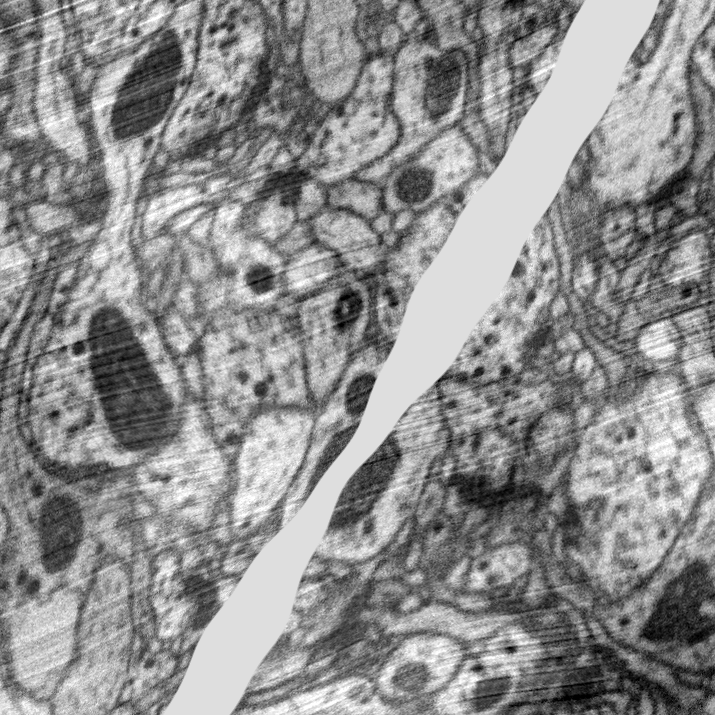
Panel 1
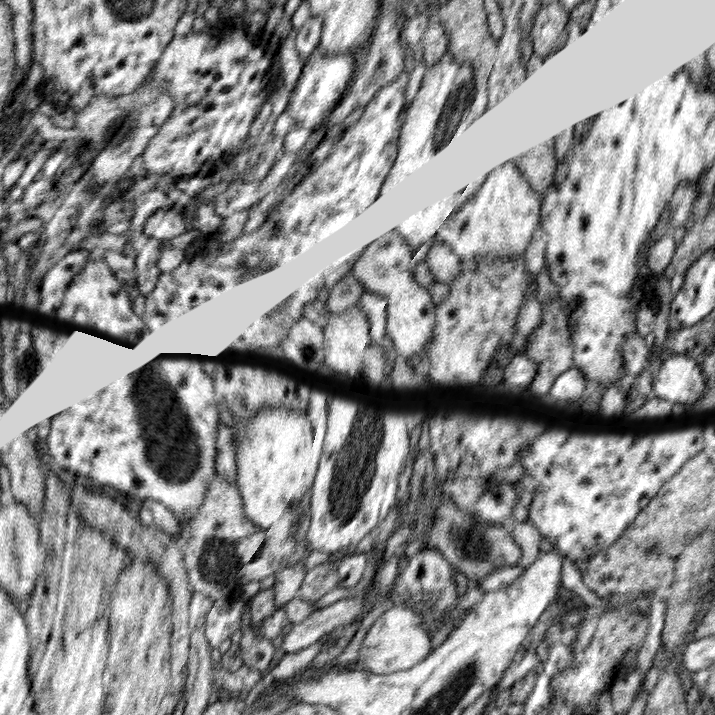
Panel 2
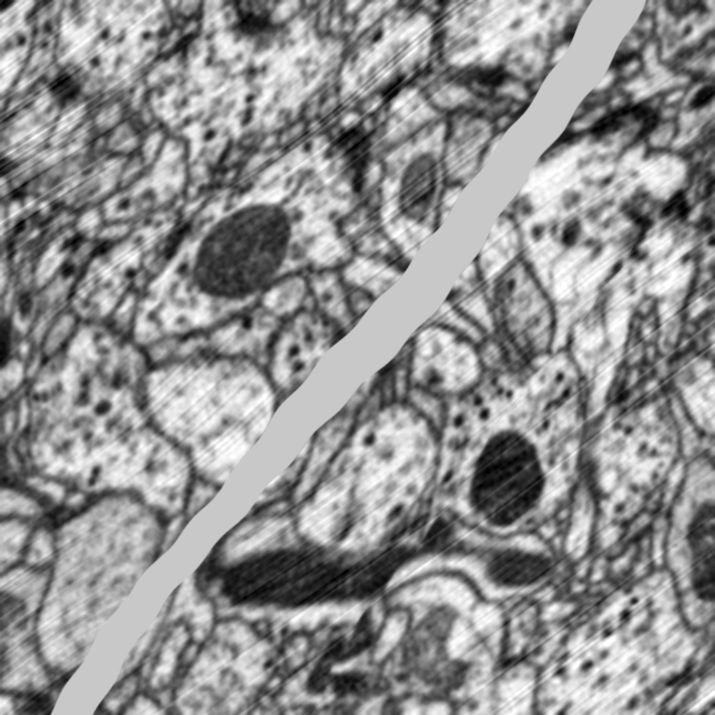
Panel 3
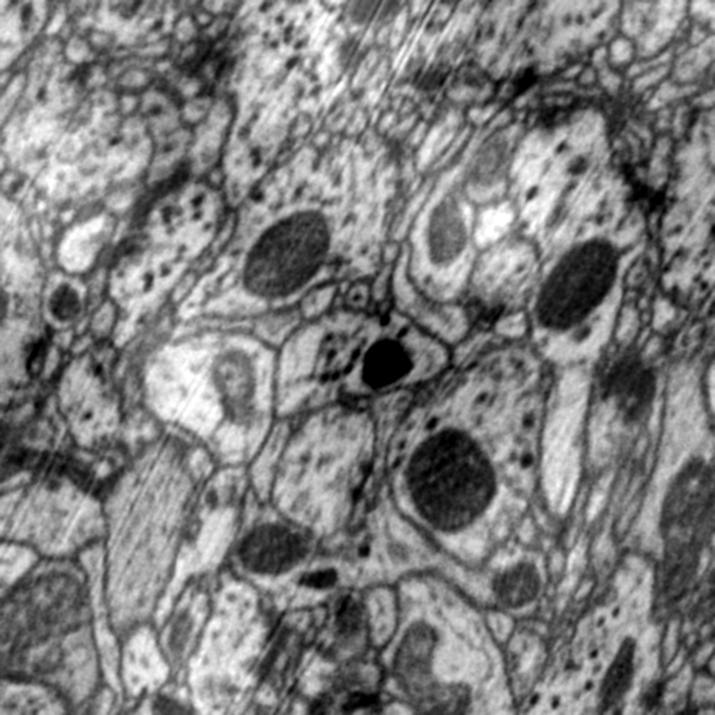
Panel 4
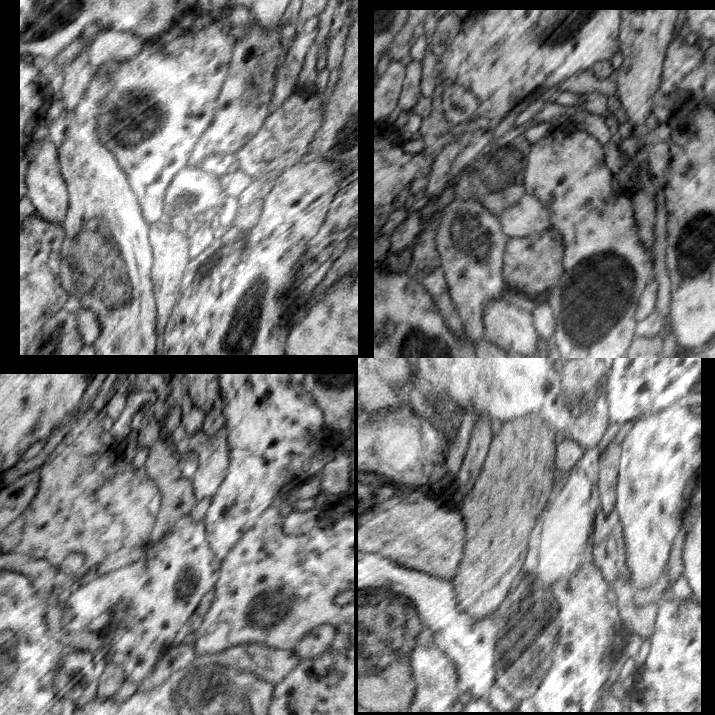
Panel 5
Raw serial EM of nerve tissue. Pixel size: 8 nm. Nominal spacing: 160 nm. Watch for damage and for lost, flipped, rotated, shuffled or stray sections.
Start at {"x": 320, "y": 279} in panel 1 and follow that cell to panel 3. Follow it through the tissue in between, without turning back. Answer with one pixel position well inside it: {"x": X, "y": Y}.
{"x": 377, "y": 276}

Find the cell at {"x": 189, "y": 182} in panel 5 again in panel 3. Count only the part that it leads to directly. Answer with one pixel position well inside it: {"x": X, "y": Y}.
{"x": 259, "y": 574}

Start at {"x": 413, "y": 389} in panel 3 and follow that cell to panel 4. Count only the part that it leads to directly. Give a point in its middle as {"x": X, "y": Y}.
{"x": 390, "y": 407}

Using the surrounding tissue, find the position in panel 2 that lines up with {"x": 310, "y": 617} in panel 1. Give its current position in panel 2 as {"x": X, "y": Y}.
{"x": 310, "y": 598}

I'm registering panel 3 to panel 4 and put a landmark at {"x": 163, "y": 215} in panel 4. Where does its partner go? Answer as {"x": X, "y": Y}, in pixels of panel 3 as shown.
{"x": 126, "y": 218}

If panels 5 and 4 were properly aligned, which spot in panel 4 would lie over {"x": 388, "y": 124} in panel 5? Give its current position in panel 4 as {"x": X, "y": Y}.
{"x": 373, "y": 123}

